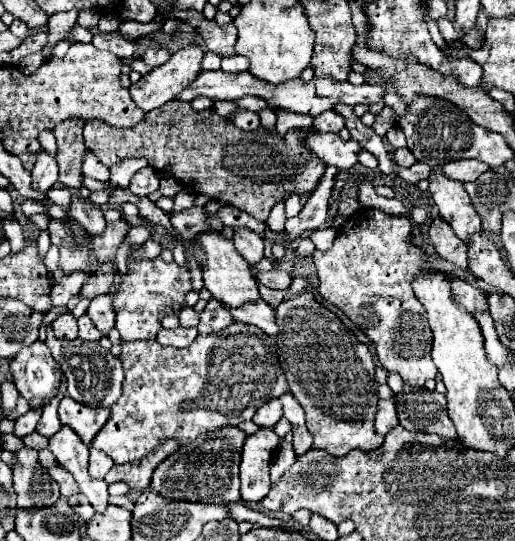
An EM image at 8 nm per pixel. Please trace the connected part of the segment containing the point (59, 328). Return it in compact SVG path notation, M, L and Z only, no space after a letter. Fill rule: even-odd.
M60 314L54 322L52 322L52 332L56 338L66 338L66 340L74 340L78 336L78 326L76 326L76 318L72 314Z

